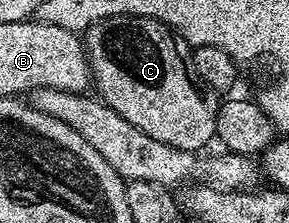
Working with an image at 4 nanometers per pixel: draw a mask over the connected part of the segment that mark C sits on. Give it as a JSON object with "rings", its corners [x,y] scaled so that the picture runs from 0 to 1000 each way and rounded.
{"rings":[[[370,76],[291,135],[284,179],[329,413],[346,448],[408,498],[436,552],[464,552],[464,570],[505,587],[519,623],[547,623],[547,641],[574,641],[630,677],[671,686],[702,673],[702,650],[737,646],[761,453],[751,422],[678,341],[640,188],[581,112],[516,76]]]}

